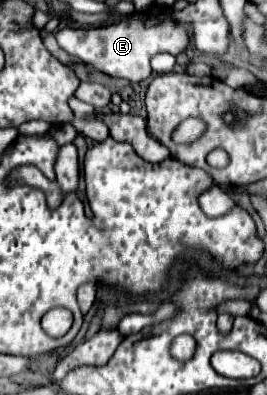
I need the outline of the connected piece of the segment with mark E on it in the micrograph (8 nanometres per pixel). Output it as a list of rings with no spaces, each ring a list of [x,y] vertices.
[[[127,19],[119,21],[109,27],[99,27],[99,29],[61,29],[55,31],[55,39],[61,49],[67,53],[81,57],[87,65],[95,67],[97,71],[115,77],[115,79],[127,79],[131,83],[139,83],[151,75],[151,57],[157,53],[171,53],[179,55],[187,43],[187,31],[181,29],[175,21],[167,19],[157,27],[145,27],[143,21],[139,19]]]

